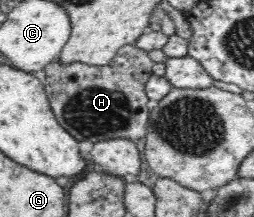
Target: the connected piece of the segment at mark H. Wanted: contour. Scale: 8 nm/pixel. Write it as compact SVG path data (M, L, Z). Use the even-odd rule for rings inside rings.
M135 44L122 46L115 57L107 65L88 65L80 61L72 64L61 64L59 57L44 66L45 91L49 105L56 120L64 130L68 131L76 140L88 140L92 144L102 139L128 138L138 142L146 136L149 124L148 95L145 84L152 72L155 62L150 59L148 51Z

